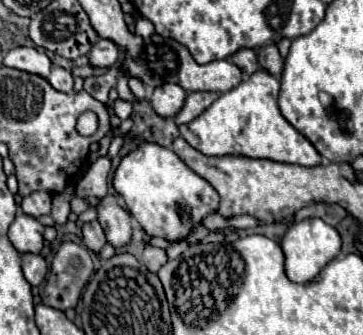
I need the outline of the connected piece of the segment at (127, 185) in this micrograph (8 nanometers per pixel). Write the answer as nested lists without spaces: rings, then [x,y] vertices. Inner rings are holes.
[[[147,141],[121,159],[113,177],[113,187],[125,199],[129,213],[137,219],[143,231],[167,241],[185,239],[219,207],[219,193],[215,193],[211,183],[191,171],[171,149]]]

